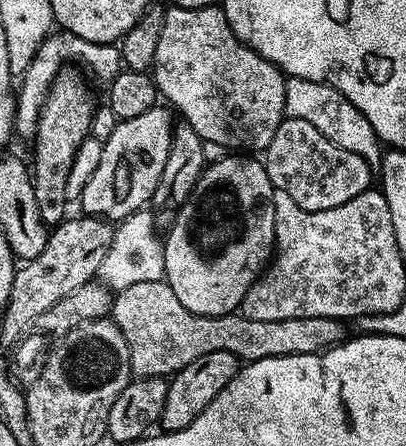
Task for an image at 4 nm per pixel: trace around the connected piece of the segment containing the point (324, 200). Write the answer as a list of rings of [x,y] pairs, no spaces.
[[[285,117],[278,124],[278,132],[274,132],[274,140],[262,152],[262,161],[266,176],[272,181],[272,189],[290,196],[294,204],[303,210],[325,210],[338,208],[338,204],[346,204],[346,200],[354,200],[364,190],[369,189],[374,182],[374,170],[362,156],[354,152],[346,152],[346,148],[338,148],[314,124],[306,124],[306,120]]]

